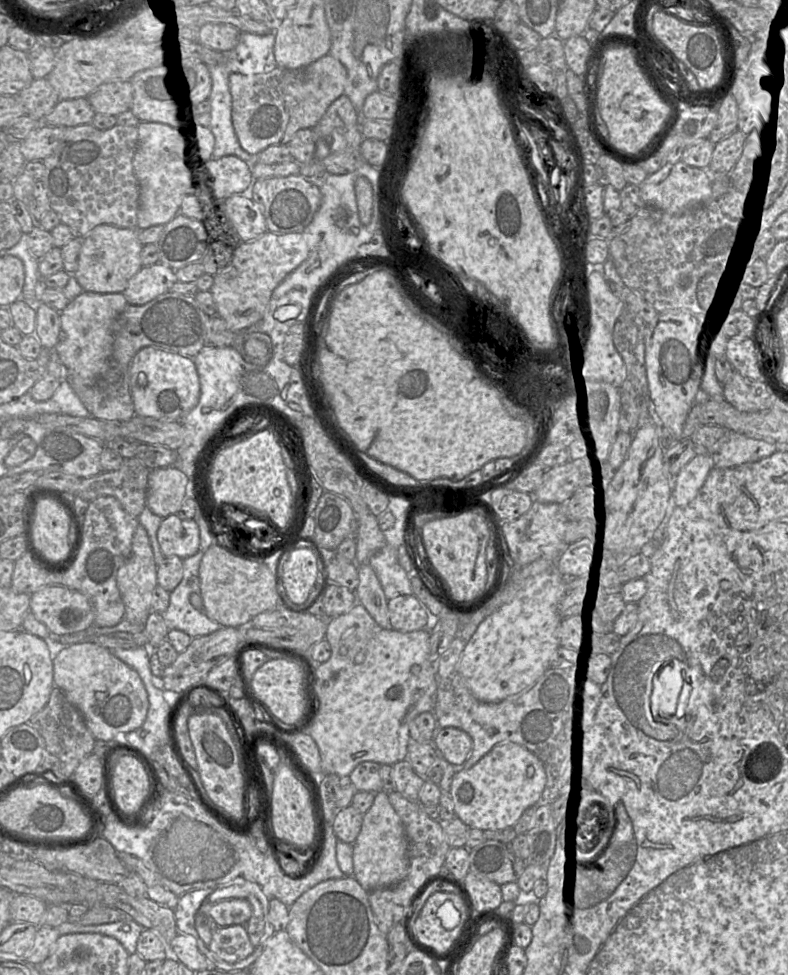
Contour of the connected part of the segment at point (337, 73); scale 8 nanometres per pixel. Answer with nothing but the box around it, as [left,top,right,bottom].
[232,54,346,155]

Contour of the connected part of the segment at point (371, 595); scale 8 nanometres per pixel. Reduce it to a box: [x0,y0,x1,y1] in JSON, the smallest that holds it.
[355,564,392,629]

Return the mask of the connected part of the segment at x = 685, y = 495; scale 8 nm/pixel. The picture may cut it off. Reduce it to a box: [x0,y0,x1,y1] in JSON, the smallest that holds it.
[672,453,713,507]

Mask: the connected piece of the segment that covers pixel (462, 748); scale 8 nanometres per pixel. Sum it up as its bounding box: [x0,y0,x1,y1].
[433,728,473,766]

